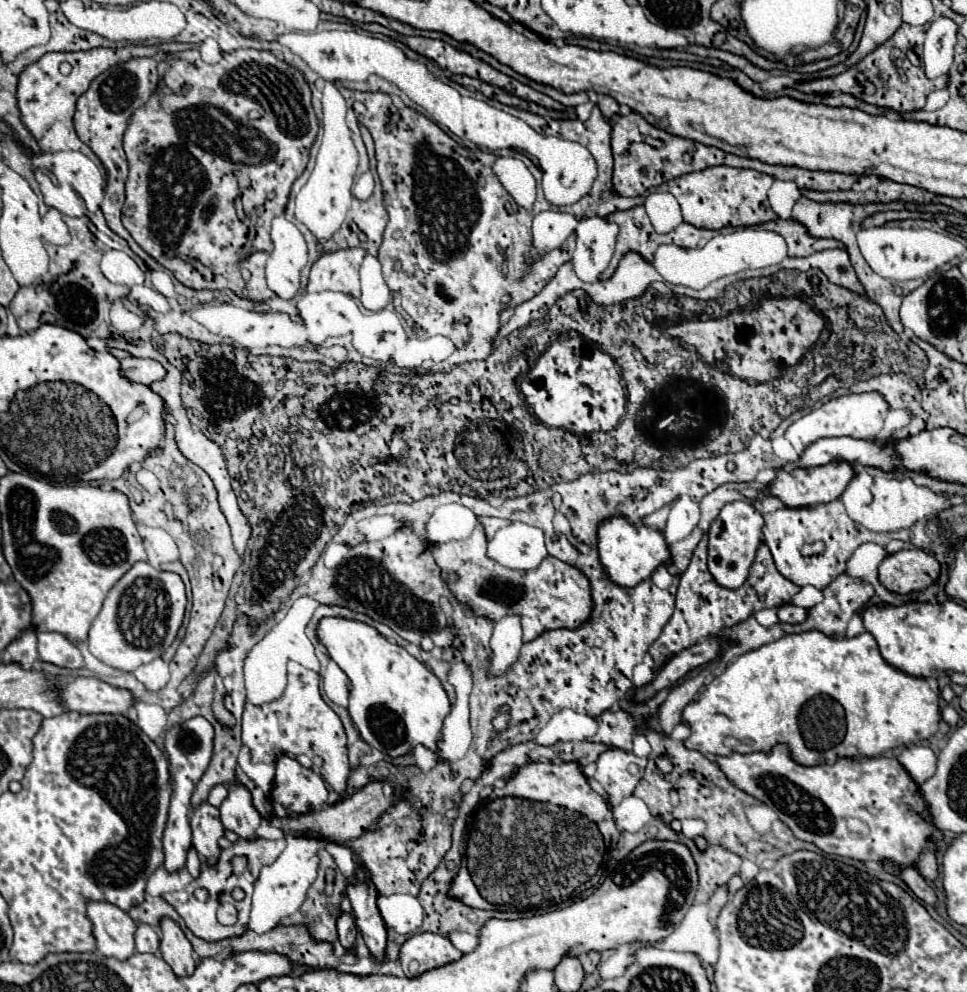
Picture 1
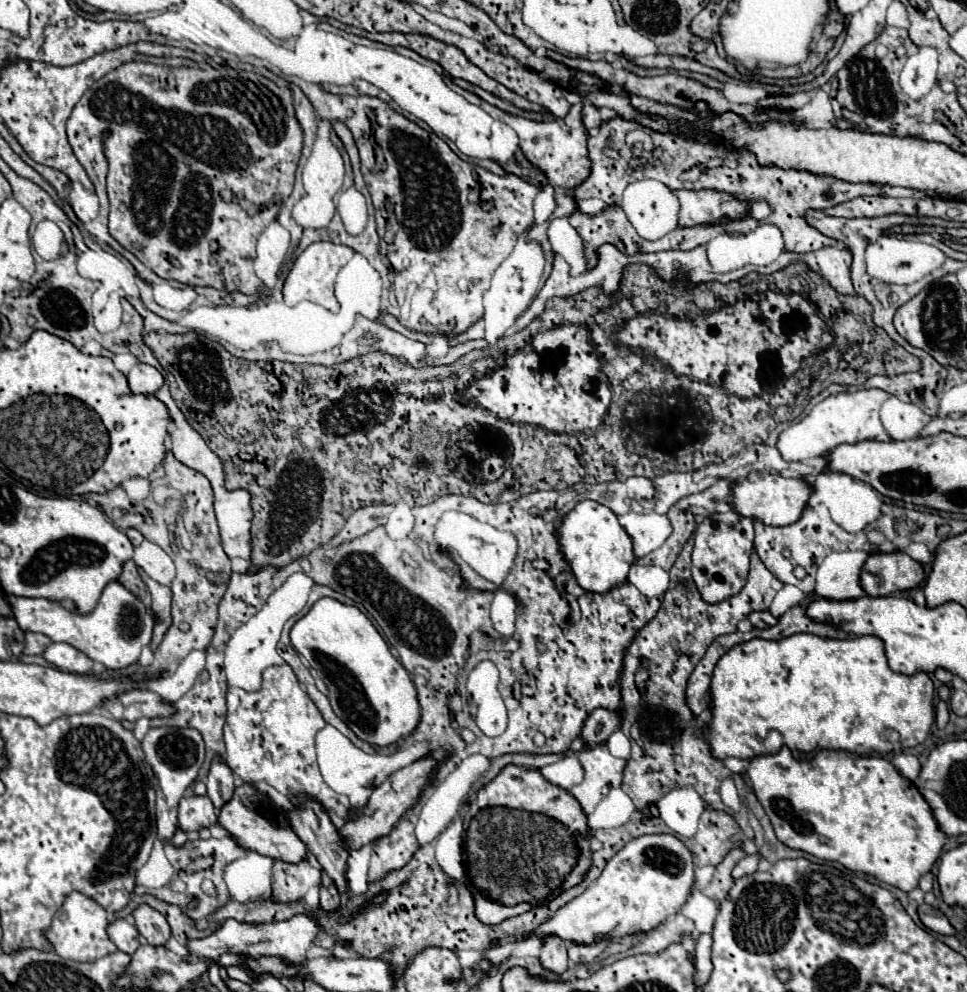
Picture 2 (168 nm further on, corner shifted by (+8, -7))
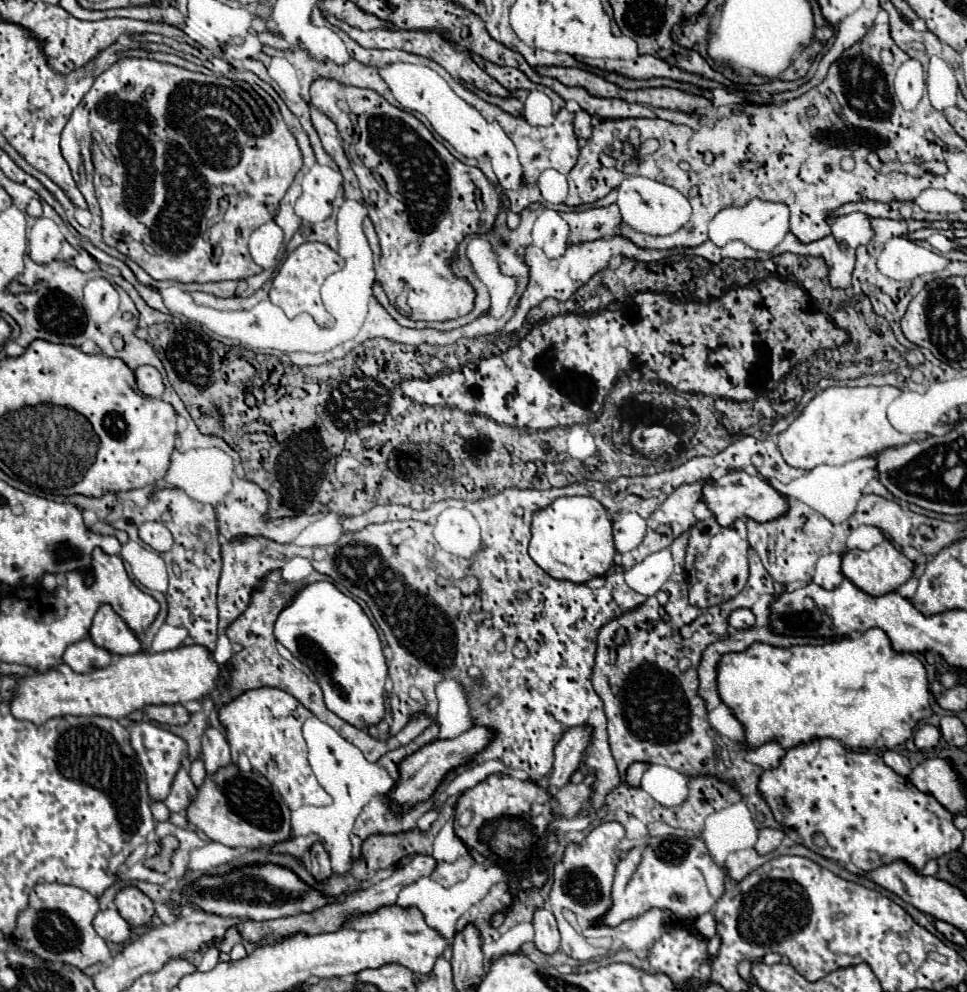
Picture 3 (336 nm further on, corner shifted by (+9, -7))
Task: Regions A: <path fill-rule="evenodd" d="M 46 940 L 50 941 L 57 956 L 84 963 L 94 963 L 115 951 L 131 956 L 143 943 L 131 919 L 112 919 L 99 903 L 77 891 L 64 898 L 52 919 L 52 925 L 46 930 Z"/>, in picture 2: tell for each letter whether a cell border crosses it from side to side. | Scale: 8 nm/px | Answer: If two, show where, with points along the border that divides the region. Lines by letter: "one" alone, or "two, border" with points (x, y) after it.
A: two, border (111, 918), (106, 928), (106, 933), (118, 950)

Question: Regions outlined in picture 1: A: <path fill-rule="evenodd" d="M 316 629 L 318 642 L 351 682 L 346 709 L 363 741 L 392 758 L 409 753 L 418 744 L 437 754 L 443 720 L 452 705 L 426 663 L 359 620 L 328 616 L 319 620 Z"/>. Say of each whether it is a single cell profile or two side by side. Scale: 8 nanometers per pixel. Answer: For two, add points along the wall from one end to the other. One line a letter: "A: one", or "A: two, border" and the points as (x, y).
A: one

